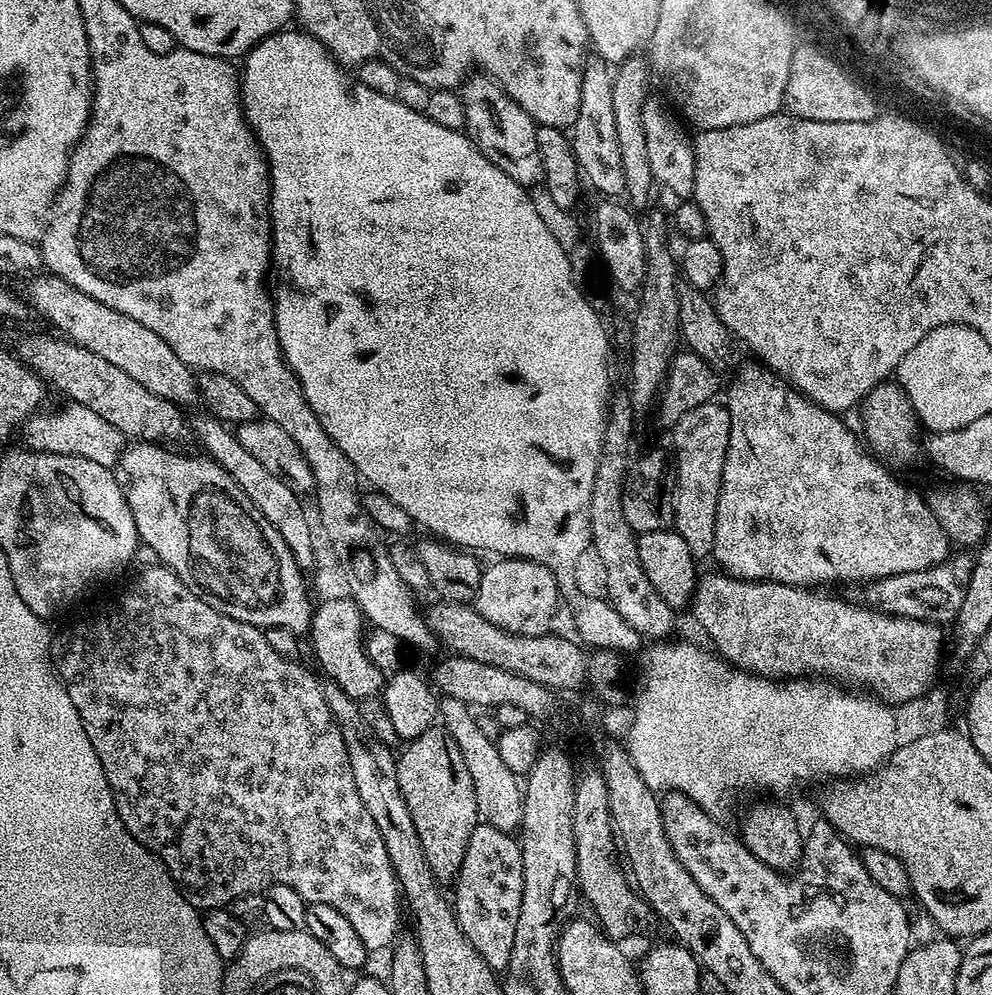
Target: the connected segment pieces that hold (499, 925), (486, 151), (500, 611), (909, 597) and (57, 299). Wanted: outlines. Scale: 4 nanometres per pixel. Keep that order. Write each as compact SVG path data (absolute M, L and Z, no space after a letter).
M483 822L477 823L460 857L455 884L454 911L462 934L492 969L507 969L522 892L519 843L509 833Z
M472 74L465 79L462 85L462 95L464 98L464 109L466 110L466 132L478 151L494 166L498 166L498 170L502 170L502 174L506 174L510 178L514 178L514 182L518 182L522 186L529 186L543 177L542 162L538 154L538 144L536 138L537 123L530 118L530 114L526 114L526 110L522 110L522 106L518 106L516 100L512 100L508 95L496 85L496 81L483 74Z
M496 558L492 565L480 573L476 586L474 607L486 622L504 631L518 635L546 635L552 628L552 615L556 612L558 595L557 577L546 566L533 560L519 558Z
M960 550L949 555L943 564L936 564L926 570L914 570L906 574L894 574L881 580L870 580L863 585L863 603L869 608L891 612L893 616L905 616L915 620L943 621L943 616L955 617L956 611L966 598L966 590L972 573L973 557Z
M36 274L32 278L28 284L28 300L57 328L53 328L57 333L86 350L94 350L94 354L106 358L106 362L114 362L114 366L126 370L134 382L146 386L150 394L177 406L197 403L198 384L193 369L184 364L182 358L178 358L178 354L174 354L174 350L170 350L154 330L150 330L150 326L134 322L134 318L98 302L98 298L90 298L90 294L82 294L82 290L60 276Z

